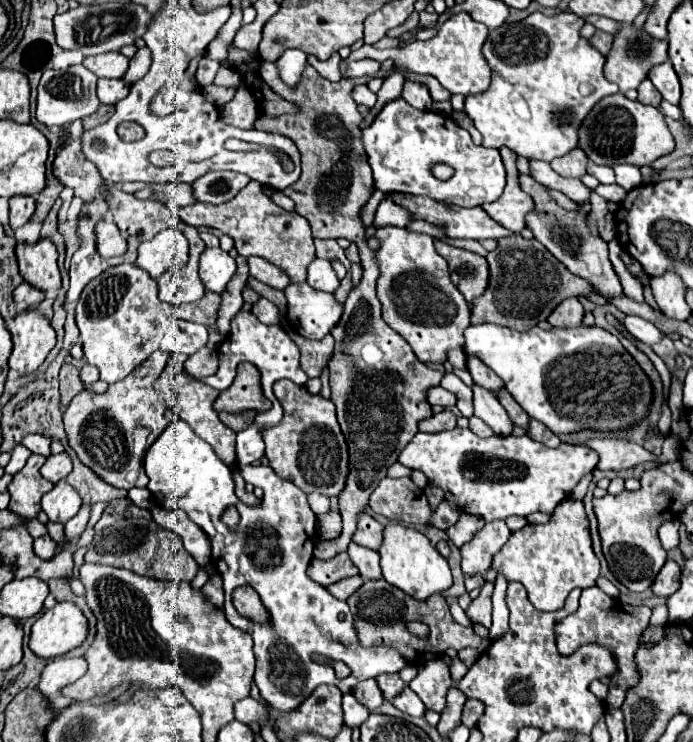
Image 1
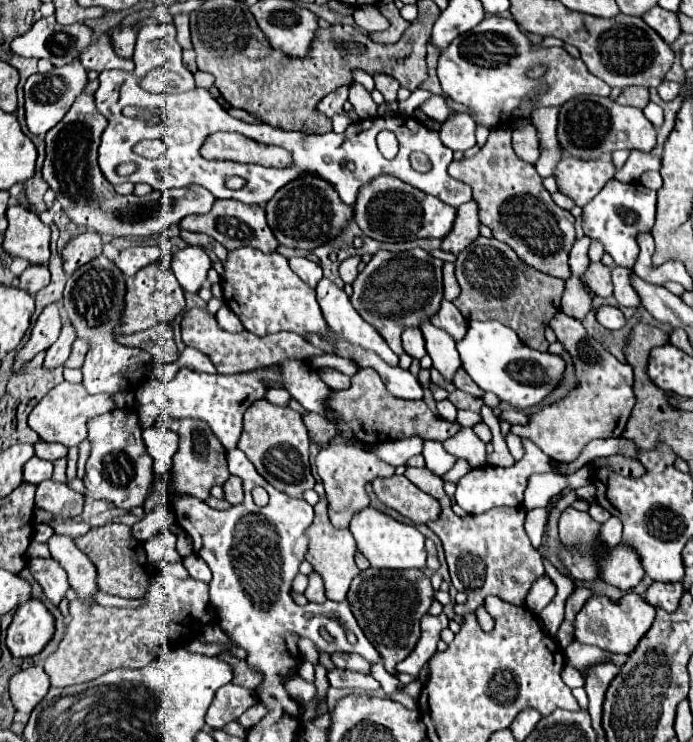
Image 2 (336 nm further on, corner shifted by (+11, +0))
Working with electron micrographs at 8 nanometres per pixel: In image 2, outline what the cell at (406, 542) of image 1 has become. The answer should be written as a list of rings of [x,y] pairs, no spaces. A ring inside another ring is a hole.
[[[363,508],[361,512],[353,516],[349,530],[357,542],[357,550],[369,560],[373,568],[391,568],[391,570],[409,570],[409,568],[423,570],[425,568],[425,558],[427,558],[427,552],[423,546],[425,538],[415,526],[397,522],[379,510]]]

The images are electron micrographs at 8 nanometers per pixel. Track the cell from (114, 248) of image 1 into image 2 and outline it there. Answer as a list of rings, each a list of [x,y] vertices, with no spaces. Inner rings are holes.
[[[83,232],[67,242],[63,248],[63,268],[65,272],[75,272],[79,266],[97,258],[103,250],[103,238],[97,232]]]

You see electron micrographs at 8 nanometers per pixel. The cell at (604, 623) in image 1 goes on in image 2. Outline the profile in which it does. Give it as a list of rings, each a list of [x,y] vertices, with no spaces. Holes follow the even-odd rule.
[[[627,592],[619,600],[611,600],[607,596],[591,596],[575,616],[573,636],[577,642],[599,646],[609,652],[633,652],[633,648],[641,642],[641,636],[649,632],[653,618],[655,608],[635,592]]]

